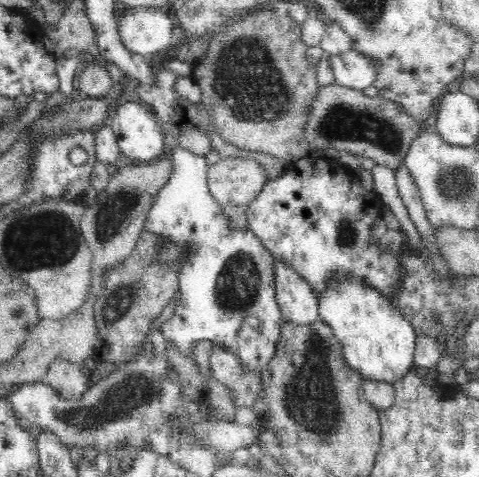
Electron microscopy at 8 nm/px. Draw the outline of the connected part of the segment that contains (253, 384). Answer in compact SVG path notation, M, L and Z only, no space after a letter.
M213 347L209 357L212 377L232 391L236 406L249 406L261 398L261 373L246 373L242 363L231 352Z

